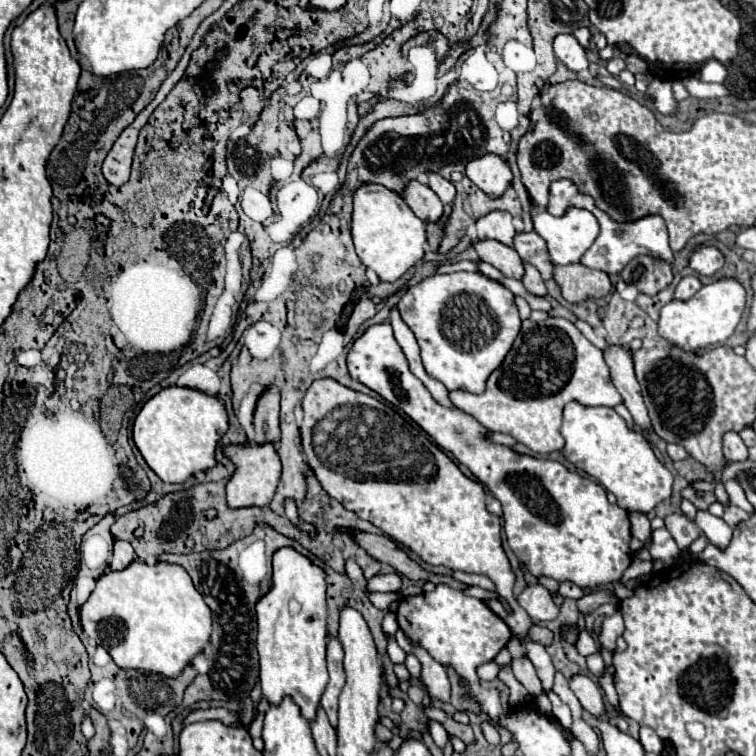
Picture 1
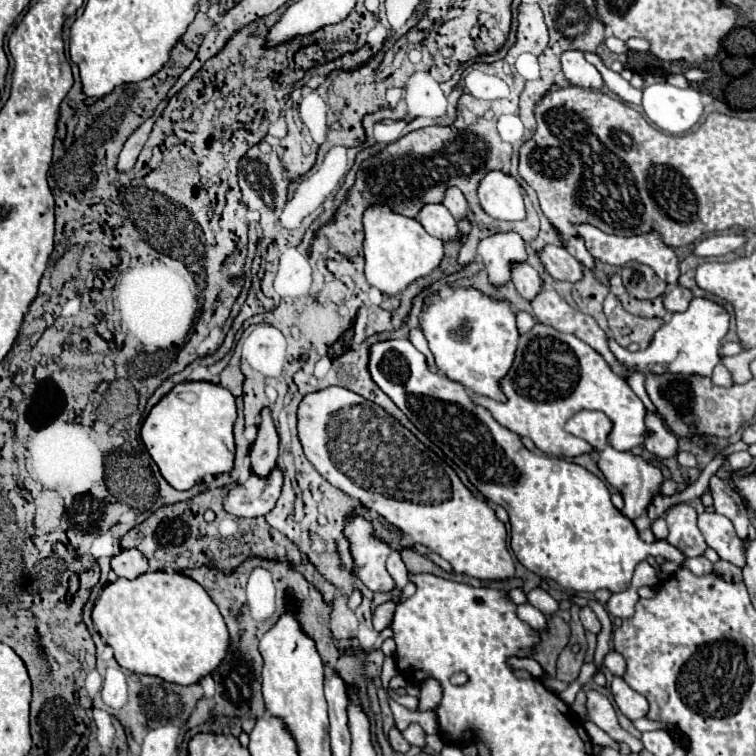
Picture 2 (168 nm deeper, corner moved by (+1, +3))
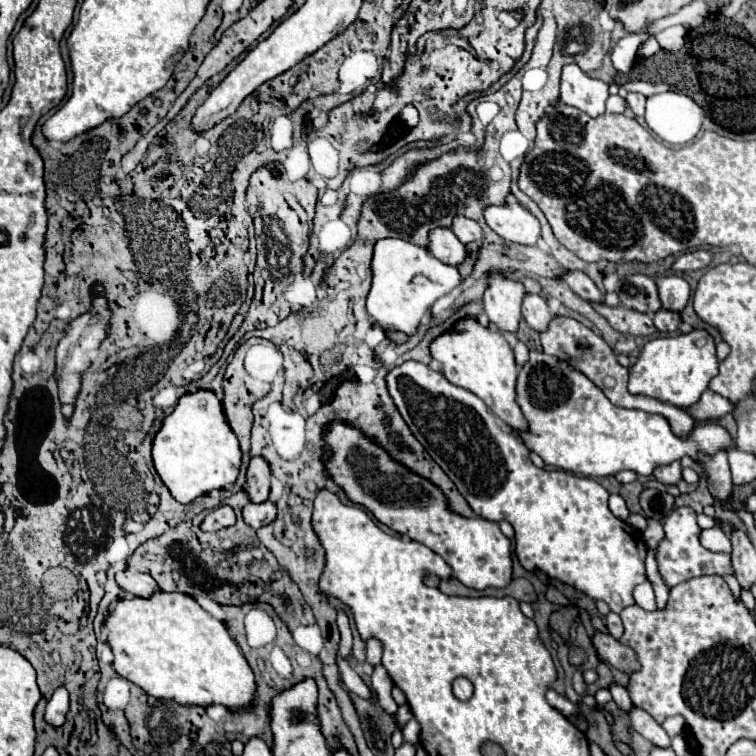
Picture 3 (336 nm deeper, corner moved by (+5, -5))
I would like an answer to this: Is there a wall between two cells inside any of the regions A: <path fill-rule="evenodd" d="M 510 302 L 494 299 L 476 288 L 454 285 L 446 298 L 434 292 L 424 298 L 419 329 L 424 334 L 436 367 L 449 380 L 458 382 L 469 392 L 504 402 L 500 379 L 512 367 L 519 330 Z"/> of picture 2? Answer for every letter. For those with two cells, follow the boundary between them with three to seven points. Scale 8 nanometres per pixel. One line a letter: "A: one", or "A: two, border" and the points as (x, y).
A: one

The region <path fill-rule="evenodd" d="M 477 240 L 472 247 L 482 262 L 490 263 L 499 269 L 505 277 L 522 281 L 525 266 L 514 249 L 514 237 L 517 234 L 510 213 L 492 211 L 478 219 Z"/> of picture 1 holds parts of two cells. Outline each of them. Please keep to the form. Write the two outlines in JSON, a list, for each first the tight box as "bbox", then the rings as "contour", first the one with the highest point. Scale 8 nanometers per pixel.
[{"bbox":[475,211,517,247],"contour":[[[492,211],[478,219],[475,229],[477,229],[477,240],[494,240],[514,247],[514,237],[517,234],[510,213],[505,211]]]},{"bbox":[472,239,525,281],"contour":[[[491,239],[475,241],[472,247],[481,257],[482,262],[490,263],[493,267],[499,269],[505,277],[511,277],[517,281],[522,281],[525,276],[525,266],[521,257],[518,256],[514,247],[503,245],[499,241]]]}]

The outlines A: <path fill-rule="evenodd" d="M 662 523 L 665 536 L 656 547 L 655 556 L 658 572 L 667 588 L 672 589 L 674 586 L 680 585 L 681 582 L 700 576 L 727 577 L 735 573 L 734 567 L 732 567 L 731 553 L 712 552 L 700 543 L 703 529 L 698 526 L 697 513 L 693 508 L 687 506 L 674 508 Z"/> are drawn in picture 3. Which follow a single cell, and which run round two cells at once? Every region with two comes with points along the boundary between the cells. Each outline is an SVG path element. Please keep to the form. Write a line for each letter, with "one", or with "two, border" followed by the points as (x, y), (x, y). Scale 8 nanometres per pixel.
A: one

